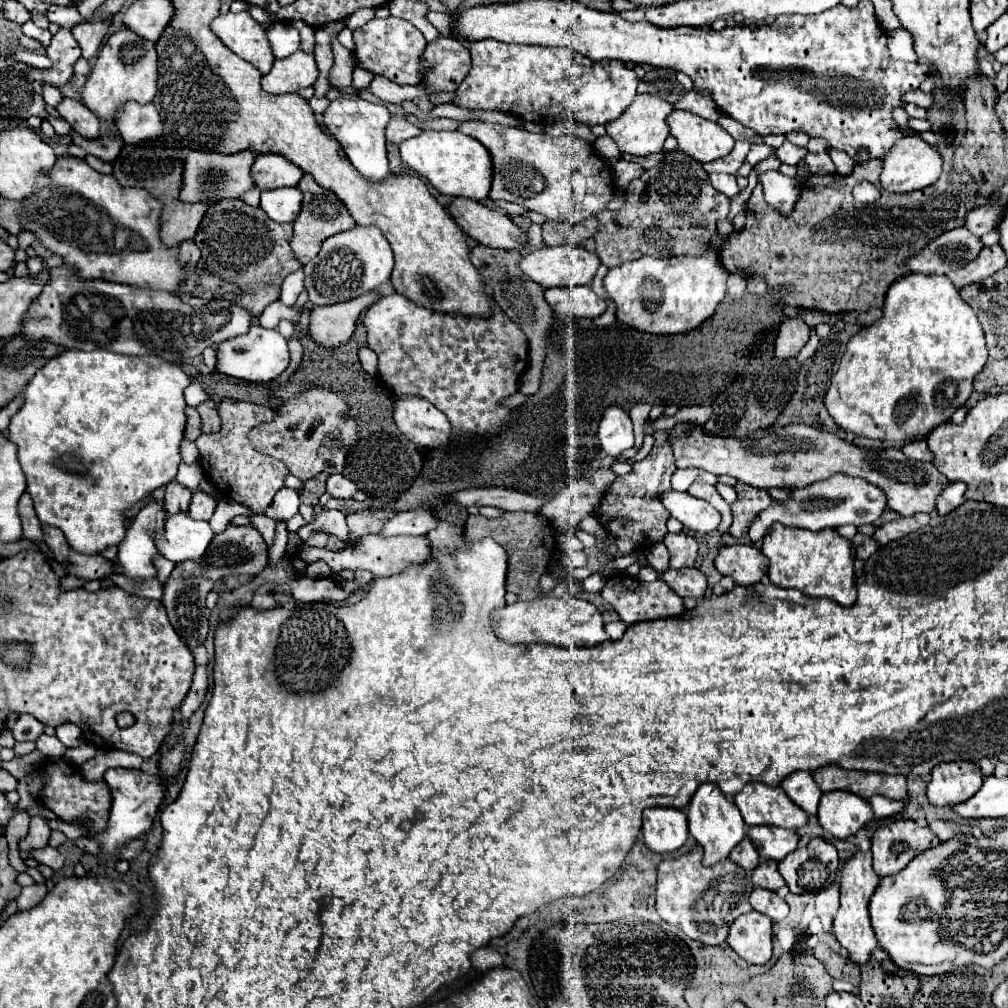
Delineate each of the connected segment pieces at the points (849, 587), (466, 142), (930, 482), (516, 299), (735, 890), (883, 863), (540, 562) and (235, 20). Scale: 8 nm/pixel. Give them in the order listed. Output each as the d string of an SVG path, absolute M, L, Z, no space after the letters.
M775 522L765 534L761 552L769 558L769 580L781 588L795 588L807 596L823 596L853 606L857 590L853 582L853 554L851 542L839 536L833 528L811 532L805 528L791 528Z
M425 130L421 136L401 142L401 158L417 174L427 178L441 194L465 196L471 200L485 200L491 188L491 156L479 140L465 136L461 132L435 132Z
M789 424L785 428L769 428L749 434L743 440L721 438L705 434L703 428L685 432L683 426L673 428L673 452L677 468L703 468L717 476L729 474L739 482L769 488L803 488L819 480L827 480L835 474L847 474L863 478L873 486L879 486L887 496L887 508L901 514L913 516L917 512L933 512L937 494L949 484L949 480L931 464L907 458L901 448L869 450L859 448L847 440L841 440L833 432L821 432L805 424Z
M475 246L469 250L471 262L477 266L477 272L481 274L483 282L489 286L493 298L501 306L501 310L521 326L523 334L529 340L529 366L519 382L519 392L525 396L531 396L539 390L539 380L541 380L541 366L545 358L545 334L547 328L553 322L553 314L549 304L543 298L543 288L529 278L523 278L523 272L519 270L519 258L523 258L521 252L507 252L507 250L497 250L497 248L487 248L487 246Z
M697 844L691 852L673 860L663 860L659 864L655 910L665 922L681 928L689 938L703 944L719 946L725 942L733 920L753 910L749 904L753 882L749 878L749 872L729 858L709 868L701 864L701 858L703 848Z
M895 820L875 830L873 838L873 870L879 876L897 874L919 852L939 844L939 838L929 826L919 826L913 820Z
M503 512L503 516L491 518L491 520L481 514L469 516L465 524L465 538L469 542L477 542L479 538L485 538L485 536L499 542L507 552L507 560L509 560L507 586L505 586L507 592L517 594L519 600L537 598L539 596L537 582L547 570L547 562L549 562L549 556L555 544L553 528L549 520L539 512Z
M227 12L217 16L211 22L211 30L231 52L235 52L239 58L245 58L261 74L271 70L275 58L265 36L265 28L255 22L249 12Z

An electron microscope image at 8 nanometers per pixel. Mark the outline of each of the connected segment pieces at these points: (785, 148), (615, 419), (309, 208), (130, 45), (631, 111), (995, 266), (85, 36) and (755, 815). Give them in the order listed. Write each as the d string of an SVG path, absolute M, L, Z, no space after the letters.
M785 140L785 142L777 148L775 156L777 156L781 162L785 162L785 164L793 164L793 166L795 166L799 160L803 160L803 158L807 156L807 148L797 146L797 144Z
M609 406L599 422L599 442L607 456L619 456L633 446L633 424L629 412L619 406Z
M305 174L301 178L301 182L299 182L299 188L303 192L303 208L301 208L299 218L293 224L295 226L295 236L291 240L291 248L293 248L295 256L297 256L297 260L301 264L307 264L311 258L315 258L315 254L319 252L323 240L327 240L333 234L339 234L339 232L345 232L345 230L353 228L355 220L347 212L345 204L333 192L321 188L311 176Z
M121 28L109 36L105 46L101 48L97 62L85 82L83 88L83 104L93 110L97 116L105 116L113 120L117 116L117 106L127 100L135 100L139 104L149 104L157 92L157 54L155 44L151 40L139 38L133 30Z
M637 94L631 106L623 112L621 118L611 120L605 124L607 134L617 142L619 150L623 154L633 154L633 156L649 156L655 152L663 150L663 142L669 136L669 126L667 126L667 116L673 112L673 106L651 94Z
M999 244L985 246L981 250L981 254L975 258L975 262L969 262L967 268L961 268L961 270L951 272L947 276L951 282L955 282L955 288L961 292L965 286L969 286L973 282L981 282L987 276L1001 270L1005 266L1005 262L1007 262L1007 258L1005 258L1005 252Z
M95 18L95 22L81 22L79 26L73 28L73 36L83 50L83 56L97 54L111 22L113 22L113 18Z
M749 782L735 796L735 804L747 826L781 826L789 830L799 830L807 824L807 814L795 806L789 796L777 786L765 786L759 782Z

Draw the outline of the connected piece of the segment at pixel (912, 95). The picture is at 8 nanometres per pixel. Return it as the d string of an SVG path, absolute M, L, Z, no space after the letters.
M911 90L911 92L905 92L901 96L901 102L903 104L917 104L921 108L929 108L933 104L933 96L931 94L925 94L921 90Z

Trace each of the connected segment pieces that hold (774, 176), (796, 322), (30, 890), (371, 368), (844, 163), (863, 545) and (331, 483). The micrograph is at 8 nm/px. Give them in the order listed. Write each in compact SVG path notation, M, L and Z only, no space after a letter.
M767 170L759 176L759 182L763 184L767 204L775 206L781 214L789 214L793 210L795 200L799 198L799 186L795 178L789 178L779 170Z
M787 316L777 330L775 356L779 360L795 358L807 344L807 340L809 340L809 326L799 316Z
M33 884L33 886L27 886L23 888L19 900L17 900L17 906L19 910L29 910L33 906L37 906L47 894L47 886L45 884Z
M363 348L361 350L361 364L363 364L363 370L367 374L379 376L379 372L377 372L377 354L371 348Z
M829 148L829 156L831 156L831 160L833 160L833 164L835 164L835 168L837 168L837 172L841 176L847 176L853 170L853 166L855 166L853 158L847 152L843 152L843 150Z
M855 534L851 542L853 542L853 548L855 548L855 556L859 560L867 560L877 550L877 542L871 536L865 536L865 534Z
M331 474L327 478L327 492L333 496L333 498L353 498L353 494L357 492L357 486L347 480L343 474Z

